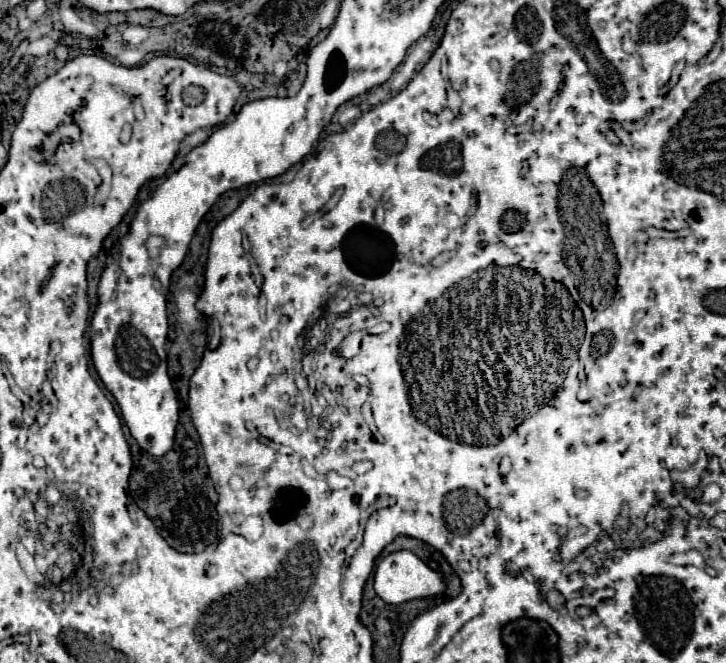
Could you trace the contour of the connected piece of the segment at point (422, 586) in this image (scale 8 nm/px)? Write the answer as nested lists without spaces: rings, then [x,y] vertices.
[[[406,550],[392,552],[386,558],[382,558],[382,562],[376,566],[376,572],[374,572],[374,590],[386,604],[402,604],[414,598],[434,596],[444,592],[444,588],[446,586],[444,586],[442,574],[430,570],[416,554]]]

